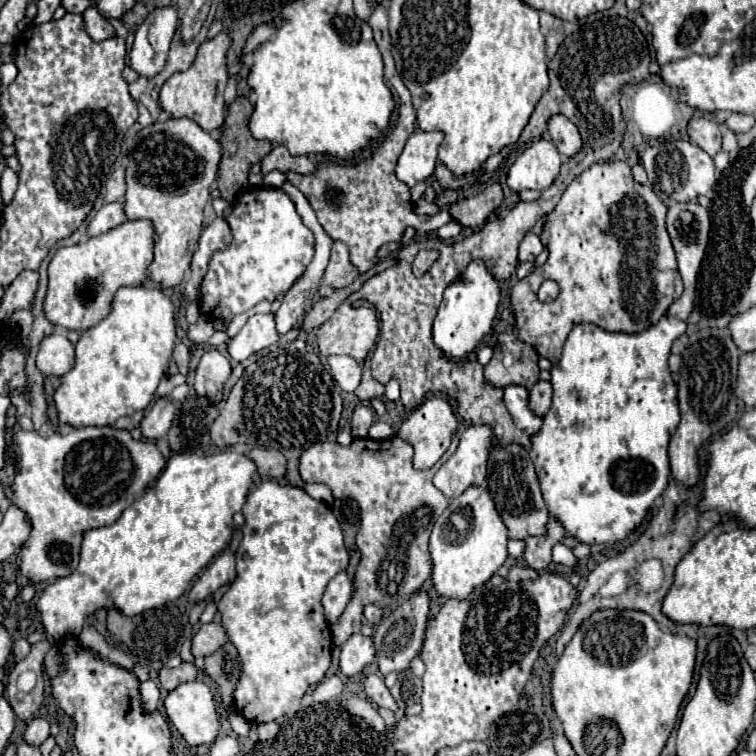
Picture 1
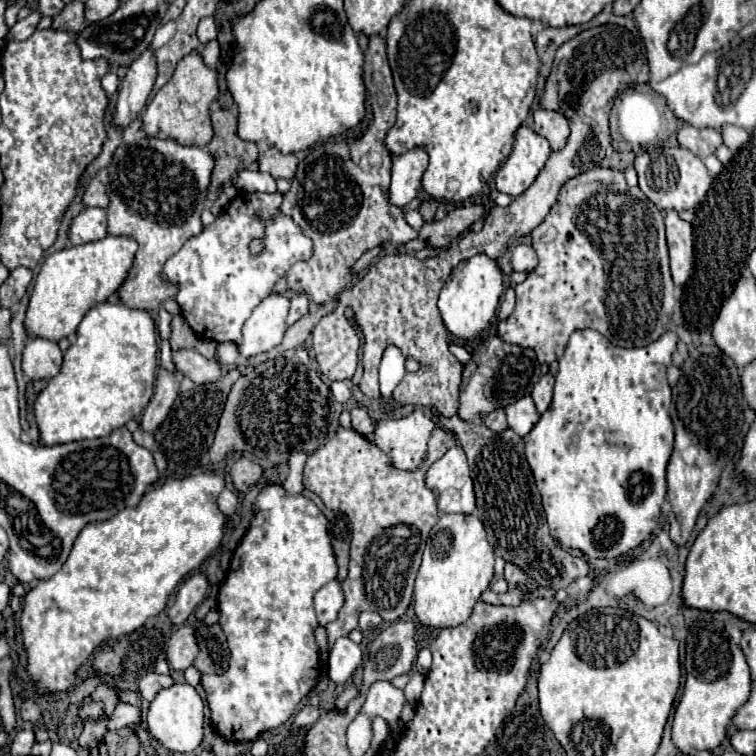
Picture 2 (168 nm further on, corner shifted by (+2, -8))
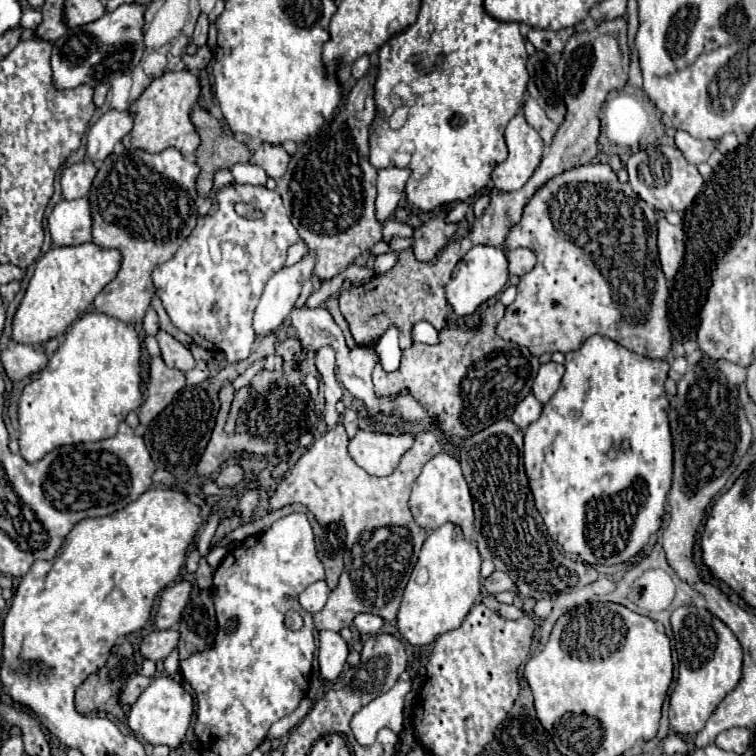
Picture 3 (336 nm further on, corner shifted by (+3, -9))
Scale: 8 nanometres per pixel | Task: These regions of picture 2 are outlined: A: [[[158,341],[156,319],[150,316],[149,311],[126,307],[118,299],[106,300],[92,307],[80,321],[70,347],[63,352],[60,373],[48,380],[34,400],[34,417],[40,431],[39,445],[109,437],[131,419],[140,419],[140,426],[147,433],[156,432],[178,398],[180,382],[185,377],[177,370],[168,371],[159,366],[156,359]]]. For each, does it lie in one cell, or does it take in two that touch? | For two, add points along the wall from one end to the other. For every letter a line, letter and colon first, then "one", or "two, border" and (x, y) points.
A: two, border (159, 366), (155, 374), (153, 395), (143, 409), (140, 418)

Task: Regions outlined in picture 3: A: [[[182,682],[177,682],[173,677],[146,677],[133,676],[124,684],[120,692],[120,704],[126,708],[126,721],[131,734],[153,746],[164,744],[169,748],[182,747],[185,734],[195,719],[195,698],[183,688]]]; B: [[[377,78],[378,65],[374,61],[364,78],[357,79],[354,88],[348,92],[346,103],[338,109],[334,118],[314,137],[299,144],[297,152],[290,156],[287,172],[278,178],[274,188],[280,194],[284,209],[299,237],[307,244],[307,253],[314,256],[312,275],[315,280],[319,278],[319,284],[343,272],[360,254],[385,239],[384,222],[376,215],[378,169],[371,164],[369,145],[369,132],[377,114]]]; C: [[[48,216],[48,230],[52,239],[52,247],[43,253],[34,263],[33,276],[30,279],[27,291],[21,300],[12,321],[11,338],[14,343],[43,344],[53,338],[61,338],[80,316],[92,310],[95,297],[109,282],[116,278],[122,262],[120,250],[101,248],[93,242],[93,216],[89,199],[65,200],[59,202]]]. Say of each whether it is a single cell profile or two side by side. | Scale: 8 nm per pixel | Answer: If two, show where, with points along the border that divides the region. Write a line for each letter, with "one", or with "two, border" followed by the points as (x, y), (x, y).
A: two, border (152, 678), (136, 700), (126, 708)
B: one
C: two, border (92, 241), (76, 245), (53, 246)

